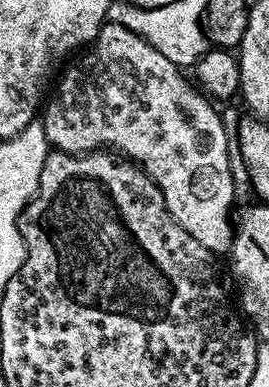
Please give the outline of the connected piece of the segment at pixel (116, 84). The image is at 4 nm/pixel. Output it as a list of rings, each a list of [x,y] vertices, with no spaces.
[[[106,22],[85,53],[86,55],[82,57],[81,64],[78,67],[71,68],[61,80],[59,80],[60,78],[56,80],[56,83],[58,82],[57,88],[55,88],[55,83],[47,102],[44,104],[40,120],[41,124],[45,127],[50,148],[58,151],[66,151],[68,155],[83,155],[90,151],[112,149],[114,152],[128,157],[153,180],[155,186],[160,189],[161,196],[165,202],[165,208],[171,213],[173,220],[183,229],[187,229],[187,233],[191,233],[191,237],[195,237],[195,241],[199,241],[199,245],[203,245],[208,251],[214,253],[220,253],[220,251],[221,253],[228,252],[229,248],[233,246],[233,237],[235,234],[234,224],[232,222],[229,224],[229,210],[232,209],[233,203],[235,204],[233,178],[231,177],[231,161],[229,160],[231,135],[230,132],[229,135],[225,132],[225,123],[221,120],[220,113],[212,107],[214,104],[204,94],[196,91],[196,95],[193,92],[193,89],[195,90],[194,84],[192,82],[189,84],[181,76],[182,68],[178,64],[167,61],[167,57],[163,57],[163,53],[159,53],[159,49],[155,49],[155,45],[151,45],[143,37],[139,37],[134,31],[118,23]]]

